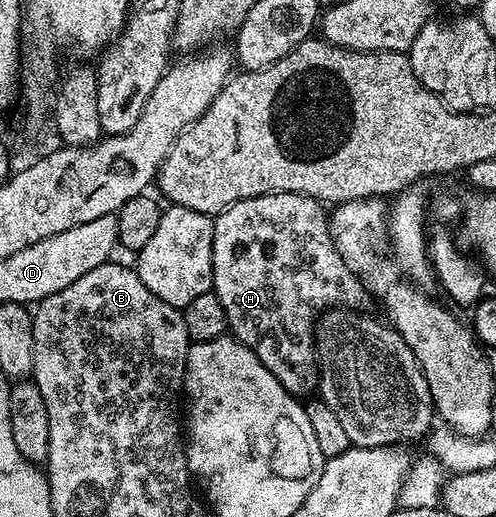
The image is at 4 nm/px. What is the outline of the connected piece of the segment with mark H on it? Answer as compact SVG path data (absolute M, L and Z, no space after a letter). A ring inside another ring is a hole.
M264 194L228 206L213 222L212 290L228 314L229 335L252 350L291 396L309 397L320 379L316 325L322 313L332 308L366 310L372 301L370 289L336 250L327 209L304 194Z

